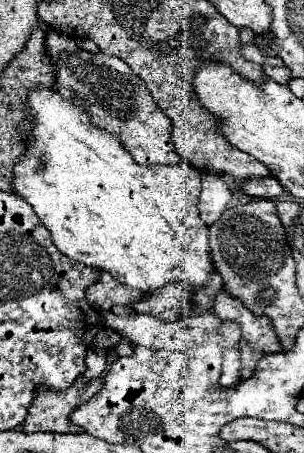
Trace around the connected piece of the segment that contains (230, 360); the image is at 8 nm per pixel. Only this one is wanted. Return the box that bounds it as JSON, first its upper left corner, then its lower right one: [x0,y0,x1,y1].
[220,346,240,388]

